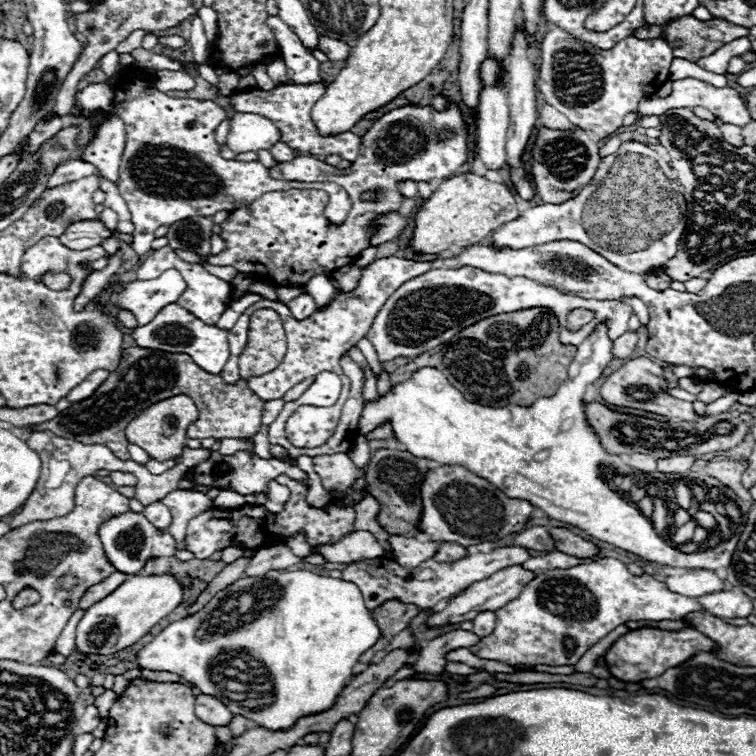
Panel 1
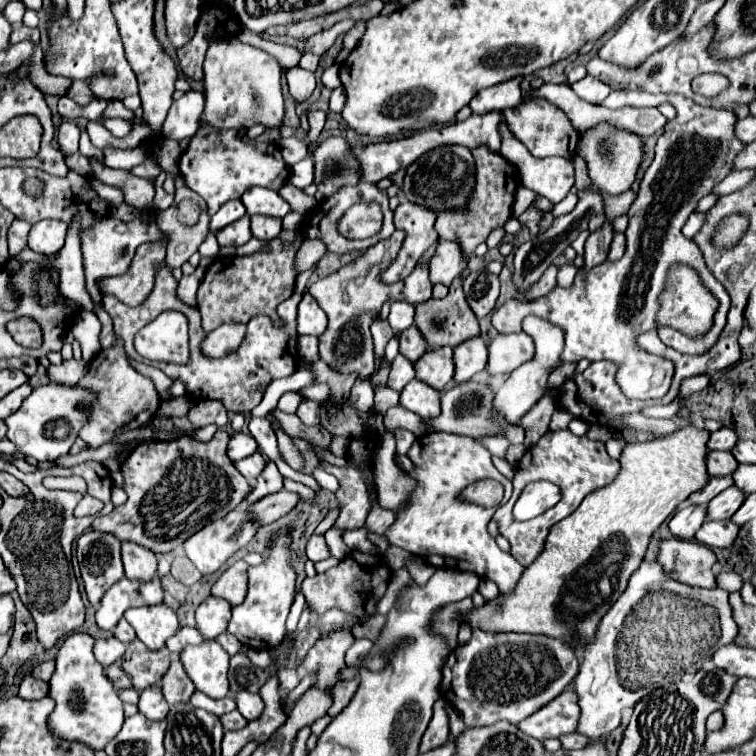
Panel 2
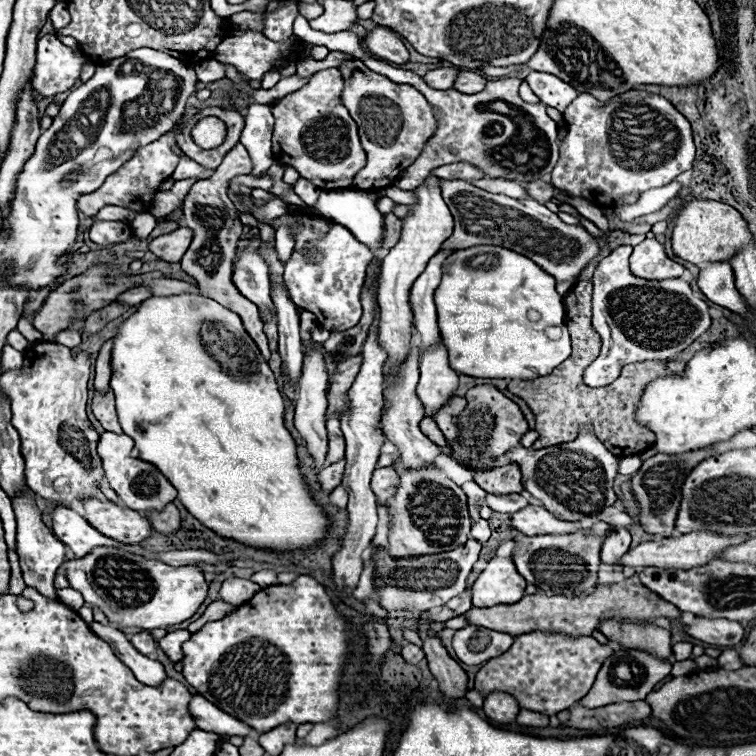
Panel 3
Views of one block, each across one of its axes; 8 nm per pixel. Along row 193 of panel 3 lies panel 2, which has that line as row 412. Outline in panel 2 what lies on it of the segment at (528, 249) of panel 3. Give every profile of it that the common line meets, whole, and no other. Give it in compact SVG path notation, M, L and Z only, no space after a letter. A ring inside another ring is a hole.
M462 382L454 384L442 394L442 414L436 420L422 420L426 426L426 432L452 432L452 434L464 434L464 436L484 436L498 432L498 426L502 426L506 432L504 436L510 440L510 444L522 444L524 442L524 430L520 426L508 426L504 418L498 418L496 422L490 422L490 406L492 406L494 390L488 384L476 384L476 382Z

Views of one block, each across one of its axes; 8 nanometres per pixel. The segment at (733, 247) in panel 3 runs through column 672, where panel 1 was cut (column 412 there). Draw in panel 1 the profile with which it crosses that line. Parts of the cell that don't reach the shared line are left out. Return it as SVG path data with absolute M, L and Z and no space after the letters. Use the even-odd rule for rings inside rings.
M458 174L444 180L438 190L418 208L414 216L412 242L408 246L416 254L438 254L452 244L470 246L482 242L490 232L518 216L514 194L506 184L490 182L476 174Z

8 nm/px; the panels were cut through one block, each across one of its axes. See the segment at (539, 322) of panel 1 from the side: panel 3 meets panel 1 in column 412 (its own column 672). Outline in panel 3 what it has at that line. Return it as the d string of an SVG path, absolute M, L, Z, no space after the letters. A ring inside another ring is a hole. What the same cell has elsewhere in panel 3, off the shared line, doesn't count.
M578 280L568 296L564 298L566 306L566 326L572 336L572 354L556 366L550 374L534 378L534 380L510 380L508 390L520 396L530 410L536 414L536 432L538 442L532 444L534 450L542 450L546 446L556 446L564 442L572 442L578 438L580 428L588 424L592 428L592 434L602 440L602 444L614 455L625 457L640 454L642 450L650 448L654 444L654 432L646 430L644 426L638 426L634 422L636 404L640 400L640 394L644 386L666 374L682 372L686 362L684 360L648 360L648 362L636 362L622 368L622 374L604 388L590 388L582 382L582 370L598 356L600 352L600 336L592 328L592 282L590 280Z

